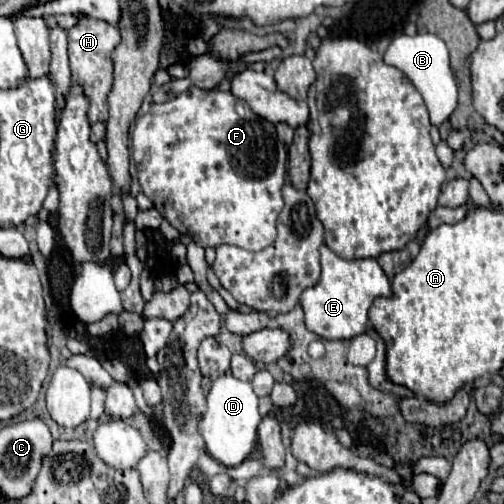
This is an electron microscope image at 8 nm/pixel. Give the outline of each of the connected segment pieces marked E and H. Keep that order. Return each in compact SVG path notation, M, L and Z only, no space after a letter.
M326 245L320 247L320 263L322 263L320 283L308 287L300 297L300 305L306 315L306 327L328 341L352 339L364 333L372 301L376 297L392 295L390 281L384 275L382 267L378 265L376 259L354 259L354 261L342 259L336 253L332 253Z
M78 15L78 23L66 31L68 33L68 57L70 57L70 69L72 69L72 83L80 85L84 89L84 95L90 101L88 107L88 121L92 123L106 123L108 121L108 103L106 97L112 89L112 51L120 45L122 37L118 27L112 27L104 21L90 19L86 15Z

